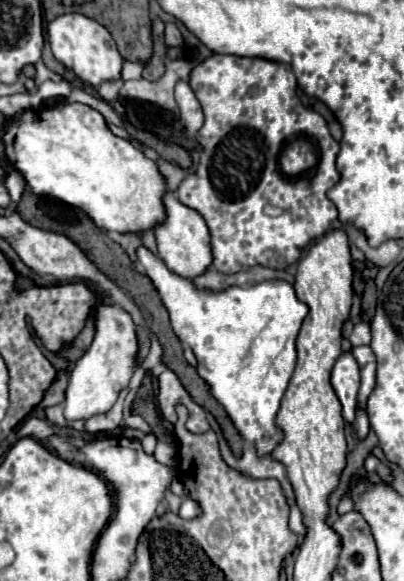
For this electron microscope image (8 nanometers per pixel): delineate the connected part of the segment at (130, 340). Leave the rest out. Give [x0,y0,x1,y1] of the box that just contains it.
[63,305,137,421]

